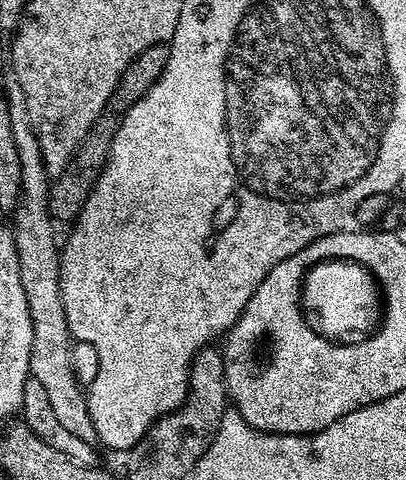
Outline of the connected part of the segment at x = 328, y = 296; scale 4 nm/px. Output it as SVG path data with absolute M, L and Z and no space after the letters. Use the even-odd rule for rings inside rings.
M327 261L319 263L316 268L318 276L315 277L314 283L318 287L323 287L322 299L318 303L319 311L310 311L308 318L310 326L318 334L323 335L325 339L335 343L362 343L369 339L375 331L378 330L384 318L384 300L377 279L367 267L361 267L358 263L349 261Z

